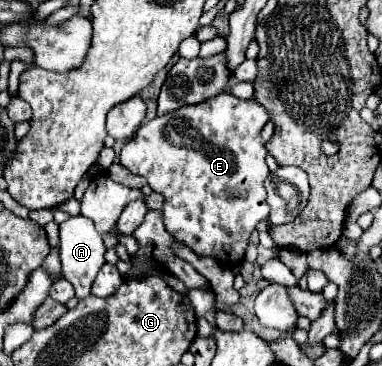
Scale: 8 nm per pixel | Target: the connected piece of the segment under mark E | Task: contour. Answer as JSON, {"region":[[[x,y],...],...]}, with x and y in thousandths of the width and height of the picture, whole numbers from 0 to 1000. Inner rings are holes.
{"region":[[[579,251],[552,273],[479,290],[437,317],[411,317],[374,339],[322,399],[317,448],[348,475],[385,486],[390,508],[432,536],[427,607],[463,656],[490,667],[521,699],[558,699],[589,721],[626,716],[636,710],[657,634],[704,579],[688,514],[688,492],[704,475],[694,448],[699,410],[683,383],[683,350],[699,328],[704,311],[662,268],[631,273],[605,251]]]}

